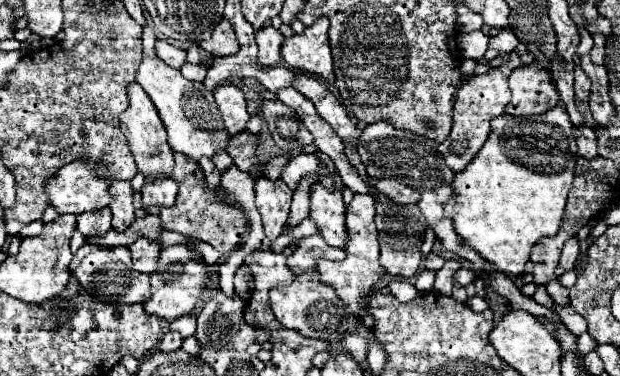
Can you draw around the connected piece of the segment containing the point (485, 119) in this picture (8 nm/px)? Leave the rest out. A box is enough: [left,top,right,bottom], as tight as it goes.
[438,54,520,172]

